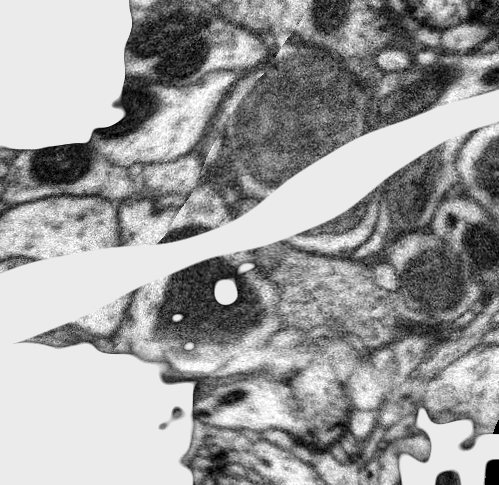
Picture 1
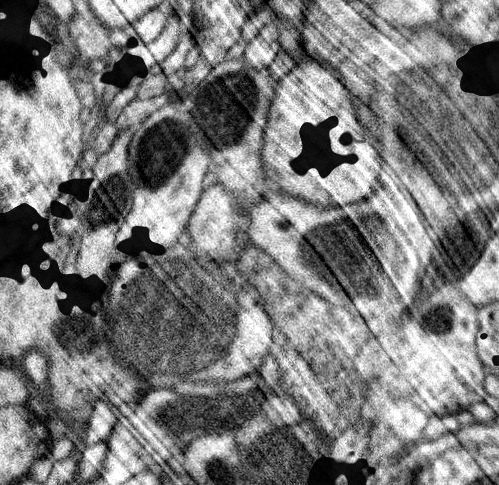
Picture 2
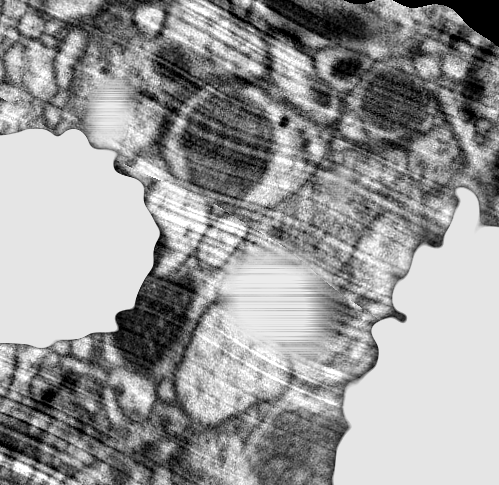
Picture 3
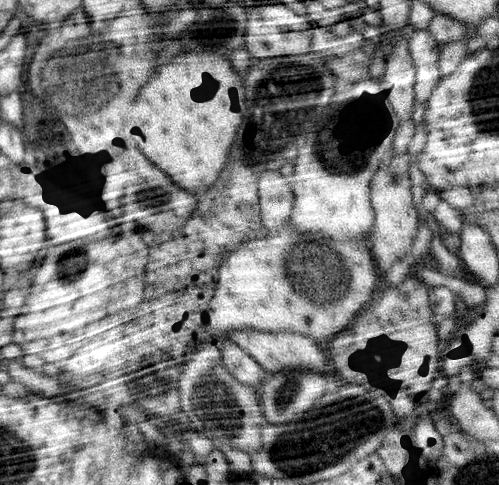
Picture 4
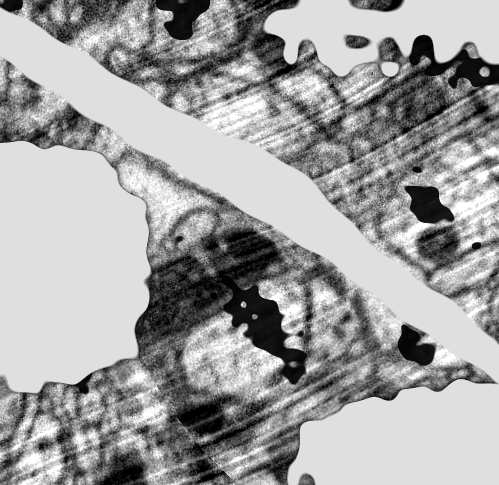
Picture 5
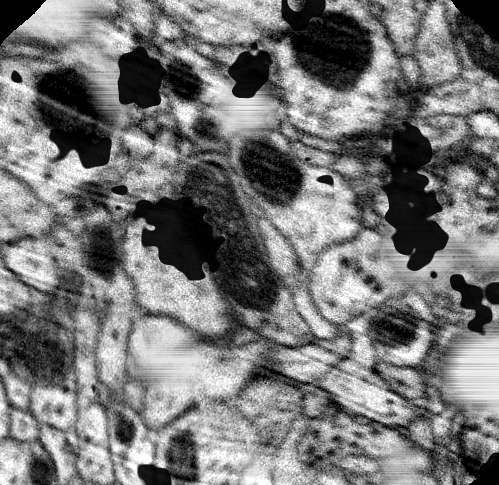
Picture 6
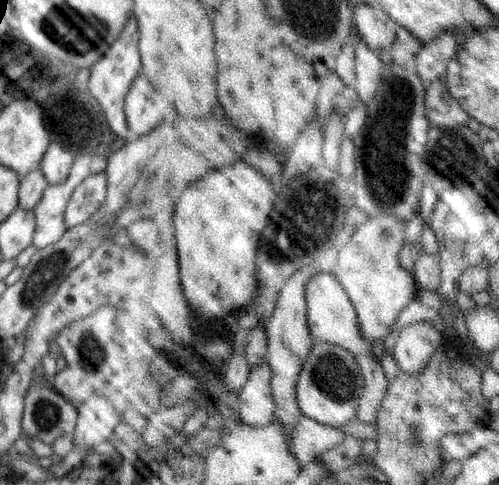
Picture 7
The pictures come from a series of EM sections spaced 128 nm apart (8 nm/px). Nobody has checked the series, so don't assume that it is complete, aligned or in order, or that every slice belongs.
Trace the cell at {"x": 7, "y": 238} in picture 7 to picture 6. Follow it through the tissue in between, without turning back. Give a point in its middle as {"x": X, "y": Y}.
{"x": 65, "y": 459}

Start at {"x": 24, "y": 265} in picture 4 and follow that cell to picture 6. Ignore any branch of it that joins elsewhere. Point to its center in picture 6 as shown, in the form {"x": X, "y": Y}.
{"x": 96, "y": 463}

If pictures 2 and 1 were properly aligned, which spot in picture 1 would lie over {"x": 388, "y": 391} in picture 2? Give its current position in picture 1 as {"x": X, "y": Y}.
{"x": 345, "y": 369}

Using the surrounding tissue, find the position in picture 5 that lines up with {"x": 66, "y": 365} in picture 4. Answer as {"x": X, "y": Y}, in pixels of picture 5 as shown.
{"x": 484, "y": 167}

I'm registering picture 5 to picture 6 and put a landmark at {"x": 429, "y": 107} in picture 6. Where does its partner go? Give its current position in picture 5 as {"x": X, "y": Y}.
{"x": 14, "y": 125}

